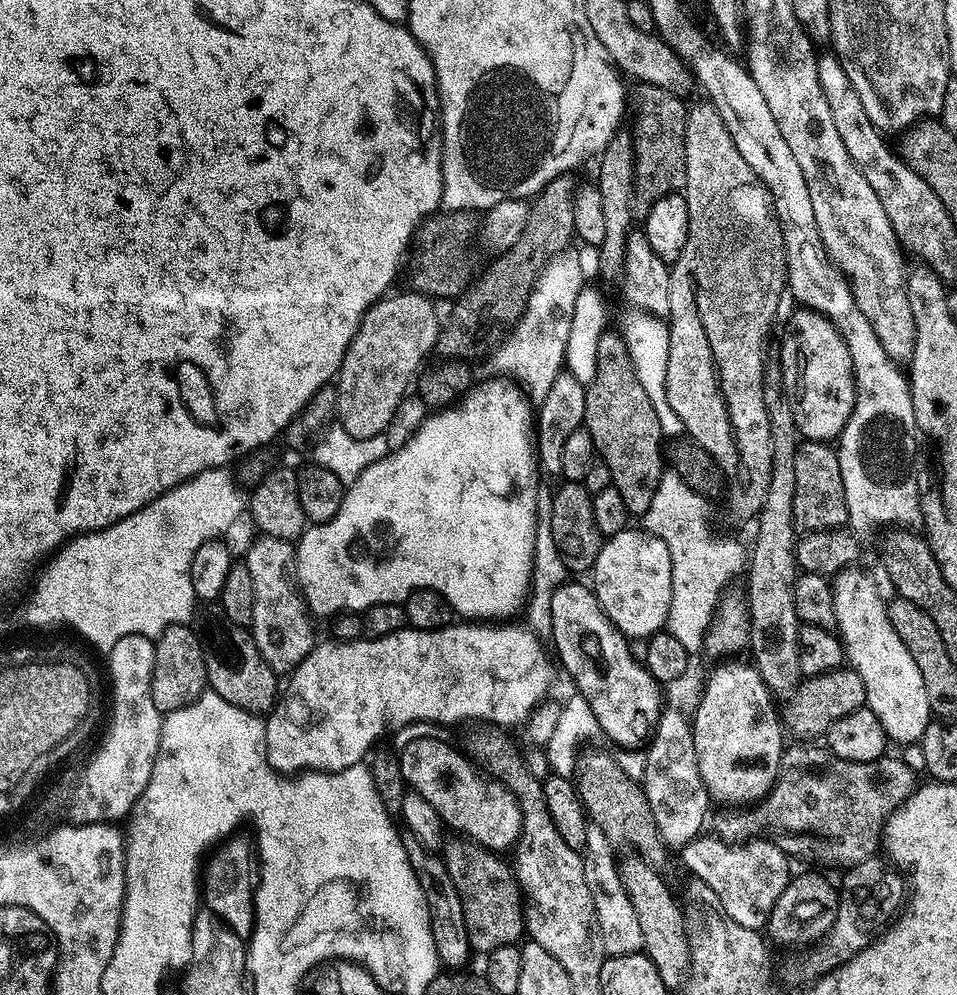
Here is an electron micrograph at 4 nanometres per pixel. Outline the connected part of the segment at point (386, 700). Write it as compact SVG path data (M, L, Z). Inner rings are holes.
M453 622L438 630L405 626L385 636L352 641L328 638L325 644L317 643L309 650L308 657L292 669L288 689L285 692L283 689L275 708L267 713L264 741L268 761L281 774L299 774L305 770L337 772L361 763L377 747L380 741L376 740L387 732L396 732L419 720L452 724L472 719L494 726L523 725L537 704L549 695L553 661L550 656L548 661L540 645L541 637L527 627L518 628L512 623Z

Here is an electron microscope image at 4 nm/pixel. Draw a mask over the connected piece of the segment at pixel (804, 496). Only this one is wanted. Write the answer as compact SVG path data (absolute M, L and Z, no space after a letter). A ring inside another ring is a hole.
M822 440L797 443L794 454L794 490L794 522L797 529L821 532L827 528L842 528L849 523L840 457L831 443Z

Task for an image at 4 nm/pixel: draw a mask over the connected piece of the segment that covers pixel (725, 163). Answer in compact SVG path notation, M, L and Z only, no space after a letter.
M711 102L692 104L688 109L688 125L686 126L686 182L682 195L686 198L686 206L690 210L690 226L686 246L682 246L682 254L676 263L671 265L669 312L666 317L670 334L670 358L666 362L666 398L678 418L682 418L682 426L689 437L698 442L718 462L724 472L726 491L724 499L728 502L728 512L736 520L751 521L758 516L762 502L766 498L766 486L770 486L770 470L772 469L772 439L770 438L770 418L766 418L766 402L762 398L762 378L764 377L764 342L768 338L768 330L772 319L780 308L780 295L785 295L788 283L788 263L784 253L784 230L776 216L776 208L772 205L772 195L768 187L750 170L746 158L738 154L738 146L734 146L734 138L726 130L722 118Z

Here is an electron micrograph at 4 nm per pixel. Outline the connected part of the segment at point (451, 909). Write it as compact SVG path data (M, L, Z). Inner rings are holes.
M409 830L401 831L402 846L406 846L406 858L410 858L410 866L418 878L418 886L422 886L422 894L426 898L426 906L430 914L430 926L434 934L436 953L441 965L448 970L460 970L470 957L468 935L466 934L466 918L462 914L462 898L458 898L458 890L454 890L454 882L450 878L450 870L446 870L446 862L439 851L425 846L417 834Z

